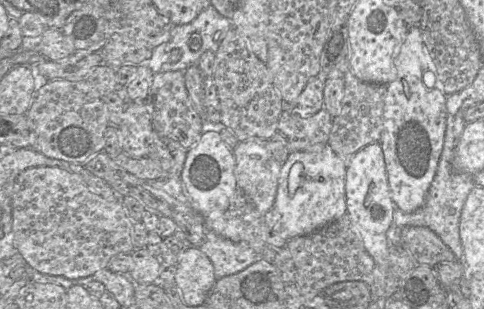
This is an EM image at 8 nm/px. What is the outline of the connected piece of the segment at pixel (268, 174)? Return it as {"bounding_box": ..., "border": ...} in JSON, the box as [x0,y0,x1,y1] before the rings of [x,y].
{"bounding_box":[233,139,283,215],"border":[[[249,139],[239,142],[233,149],[238,188],[263,215],[274,207],[283,165],[272,157],[266,142]]]}

